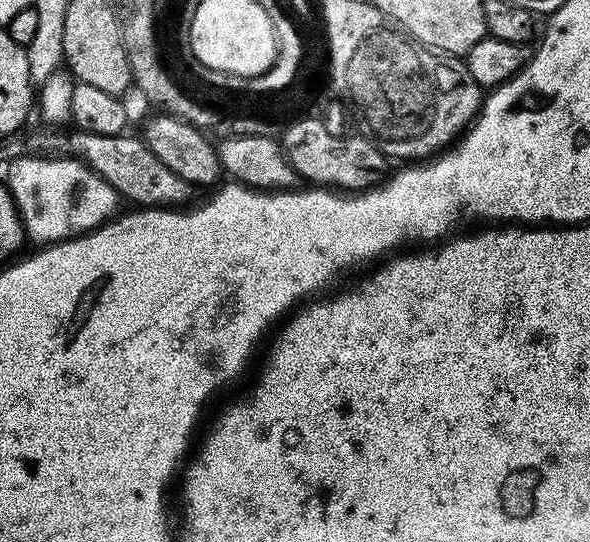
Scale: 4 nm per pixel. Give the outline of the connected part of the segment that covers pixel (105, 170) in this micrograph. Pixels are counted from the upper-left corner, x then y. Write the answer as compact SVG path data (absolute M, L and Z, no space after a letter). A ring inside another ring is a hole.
M45 130L49 132L37 132L29 140L28 151L43 156L68 156L74 160L80 160L99 178L106 180L118 197L130 200L130 205L144 206L146 208L180 209L195 192L194 185L187 183L175 170L163 166L155 154L151 154L149 147L145 145L140 135L130 134L87 134L70 130Z

